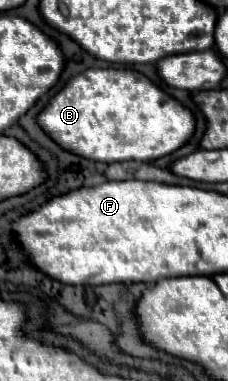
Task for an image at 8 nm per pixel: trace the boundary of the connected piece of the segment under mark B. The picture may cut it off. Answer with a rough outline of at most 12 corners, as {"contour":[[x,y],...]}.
{"contour":[[134,70],[76,74],[38,114],[70,154],[150,162],[194,134]]}

